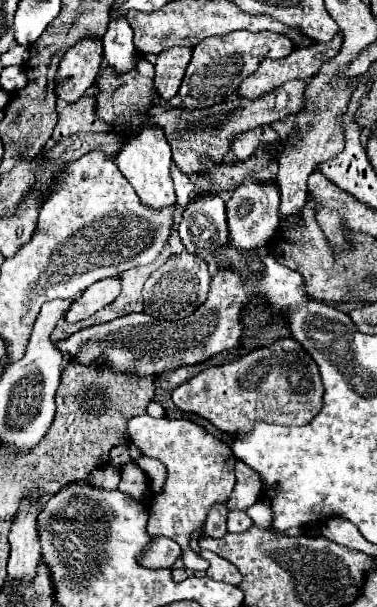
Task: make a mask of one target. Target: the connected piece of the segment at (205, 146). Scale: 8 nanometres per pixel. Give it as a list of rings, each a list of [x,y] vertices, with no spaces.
[[[293,80],[293,82],[287,82],[287,84],[271,90],[269,94],[265,94],[257,100],[233,96],[233,100],[221,102],[221,104],[205,108],[205,110],[165,110],[161,116],[157,116],[157,114],[151,116],[149,124],[163,128],[165,138],[173,150],[173,162],[177,164],[177,168],[183,174],[191,176],[191,174],[199,174],[199,170],[203,170],[203,164],[201,164],[203,154],[207,154],[207,158],[211,158],[213,162],[223,162],[225,154],[229,152],[231,138],[235,138],[235,134],[241,134],[241,132],[253,130],[257,126],[271,124],[275,120],[285,120],[287,116],[299,114],[303,110],[305,86],[307,86],[307,80],[303,80],[303,82]]]

